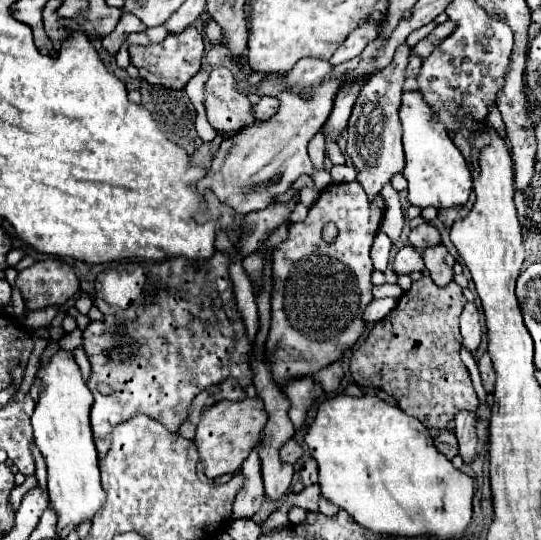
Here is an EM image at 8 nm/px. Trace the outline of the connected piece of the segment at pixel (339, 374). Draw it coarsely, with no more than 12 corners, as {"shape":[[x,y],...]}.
{"shape":[[340,361],[316,371],[326,393],[338,389],[344,369]]}

